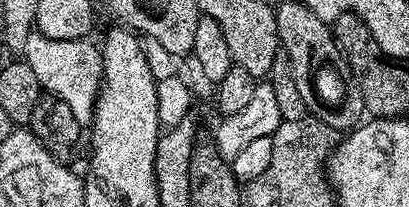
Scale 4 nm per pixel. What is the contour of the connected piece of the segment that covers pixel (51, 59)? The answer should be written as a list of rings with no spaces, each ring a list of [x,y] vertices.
[[[34,33],[26,41],[26,49],[22,52],[23,62],[34,69],[34,77],[38,77],[41,88],[47,94],[57,95],[78,117],[81,125],[92,122],[92,112],[96,105],[96,96],[104,81],[104,59],[99,46],[92,44],[91,38],[74,41],[54,41],[50,37]]]

